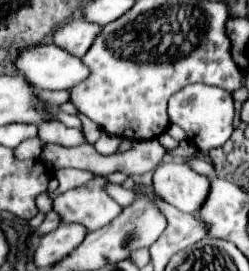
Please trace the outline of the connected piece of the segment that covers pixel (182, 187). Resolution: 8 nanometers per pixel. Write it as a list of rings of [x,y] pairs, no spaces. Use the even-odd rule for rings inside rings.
[[[160,164],[158,170],[154,170],[154,192],[174,208],[188,214],[198,214],[210,194],[210,180],[194,172],[188,164]]]

